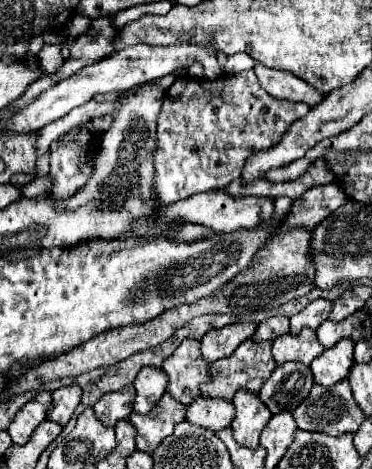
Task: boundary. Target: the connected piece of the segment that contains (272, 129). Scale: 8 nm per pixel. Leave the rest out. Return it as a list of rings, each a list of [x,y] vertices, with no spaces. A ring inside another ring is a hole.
[[[246,70],[246,72],[234,74],[234,76],[230,76],[230,74],[222,74],[220,80],[216,80],[216,82],[220,82],[220,86],[218,86],[218,84],[214,86],[214,80],[212,80],[212,84],[208,86],[208,82],[202,82],[202,80],[178,78],[178,80],[166,90],[164,104],[162,104],[162,112],[160,112],[160,118],[158,118],[158,152],[154,154],[154,166],[156,166],[154,192],[156,192],[156,198],[158,198],[160,204],[172,204],[172,202],[178,202],[178,200],[190,198],[190,196],[194,196],[194,194],[198,194],[198,192],[216,190],[216,188],[220,188],[220,186],[230,184],[232,180],[236,180],[236,178],[240,176],[240,172],[242,172],[242,168],[244,168],[244,162],[246,162],[250,150],[254,150],[254,148],[258,148],[258,150],[266,150],[266,148],[274,146],[274,144],[280,140],[280,136],[286,132],[286,128],[288,128],[294,120],[306,116],[306,112],[310,110],[308,104],[302,104],[302,102],[290,102],[290,100],[276,100],[274,96],[270,96],[266,90],[260,88],[260,84],[258,84],[258,80],[256,80],[256,76],[254,76],[252,70]]]

